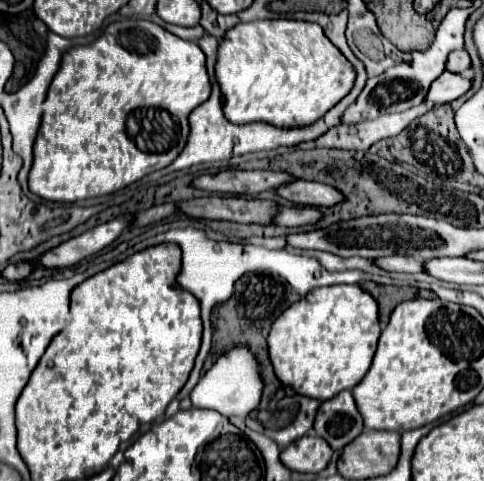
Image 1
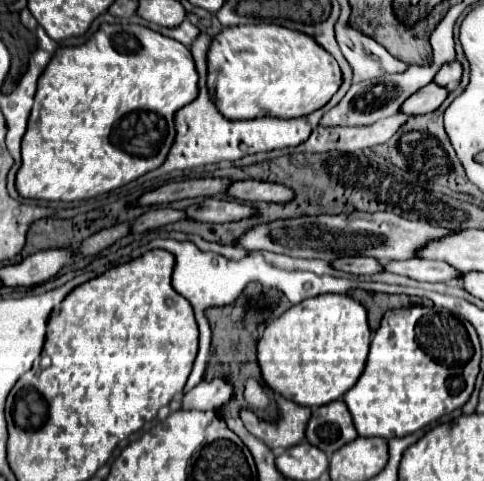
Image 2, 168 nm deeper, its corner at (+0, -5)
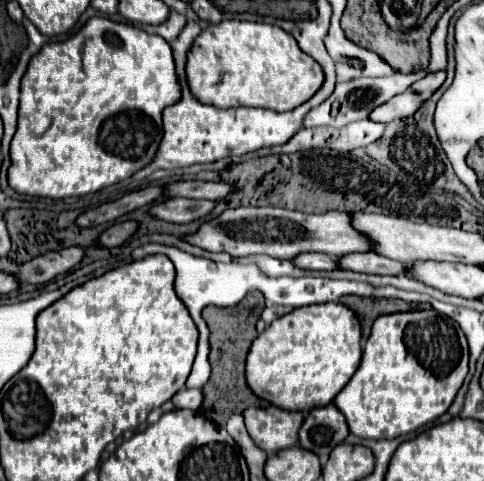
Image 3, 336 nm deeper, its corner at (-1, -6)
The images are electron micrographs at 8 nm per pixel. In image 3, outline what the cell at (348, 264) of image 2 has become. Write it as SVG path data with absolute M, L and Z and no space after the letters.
M299 254L293 262L305 270L339 270L341 268L337 258L331 258L325 254Z

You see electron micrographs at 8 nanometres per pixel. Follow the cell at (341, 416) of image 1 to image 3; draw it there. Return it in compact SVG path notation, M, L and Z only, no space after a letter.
M335 404L315 408L307 414L301 430L299 430L299 444L311 452L315 452L321 464L327 462L329 452L345 442L349 436L349 426L345 416L339 412Z

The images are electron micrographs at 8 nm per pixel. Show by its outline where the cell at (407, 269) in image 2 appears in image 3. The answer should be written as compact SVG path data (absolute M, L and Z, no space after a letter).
M375 252L347 254L347 256L339 258L339 262L341 262L343 270L355 270L355 272L365 272L365 274L387 274L387 276L405 274L405 268L407 268L407 264L389 260Z

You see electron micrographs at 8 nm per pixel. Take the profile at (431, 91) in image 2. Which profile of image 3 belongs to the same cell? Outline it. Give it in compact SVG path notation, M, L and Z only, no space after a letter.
M407 90L407 92L399 94L399 96L393 96L387 104L375 108L369 118L375 120L375 122L389 124L391 120L413 116L413 112L417 112L417 108L421 108L423 102L425 102L425 100L423 100L421 96L417 96L417 92Z

